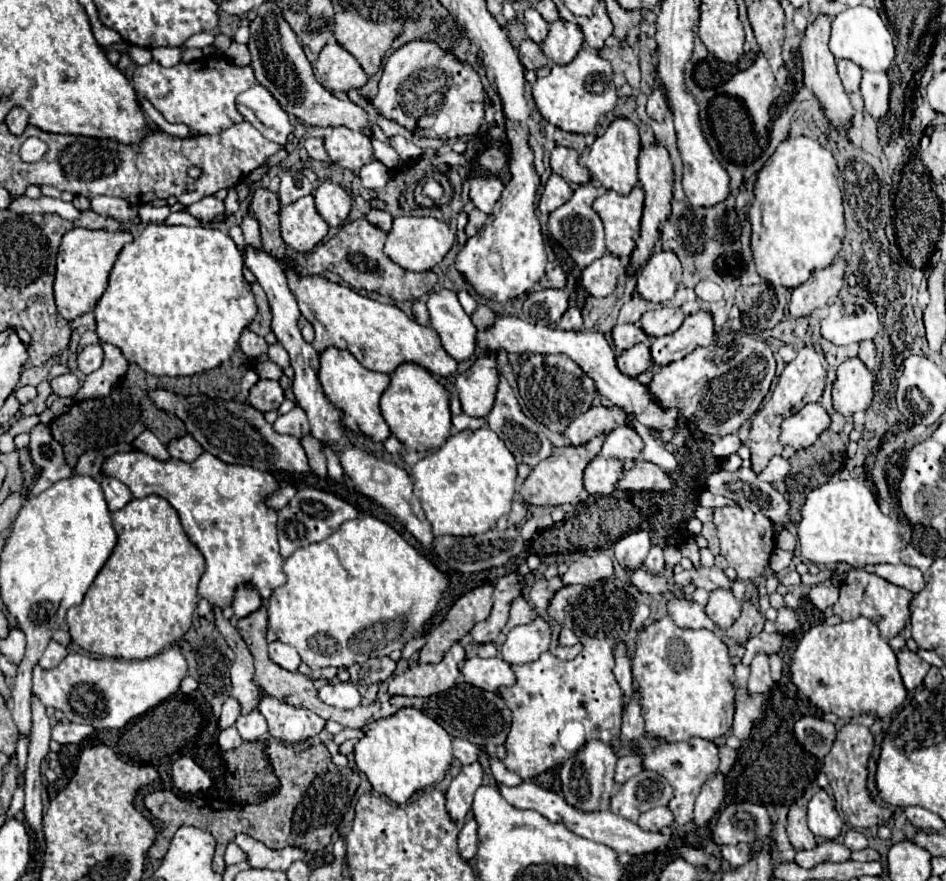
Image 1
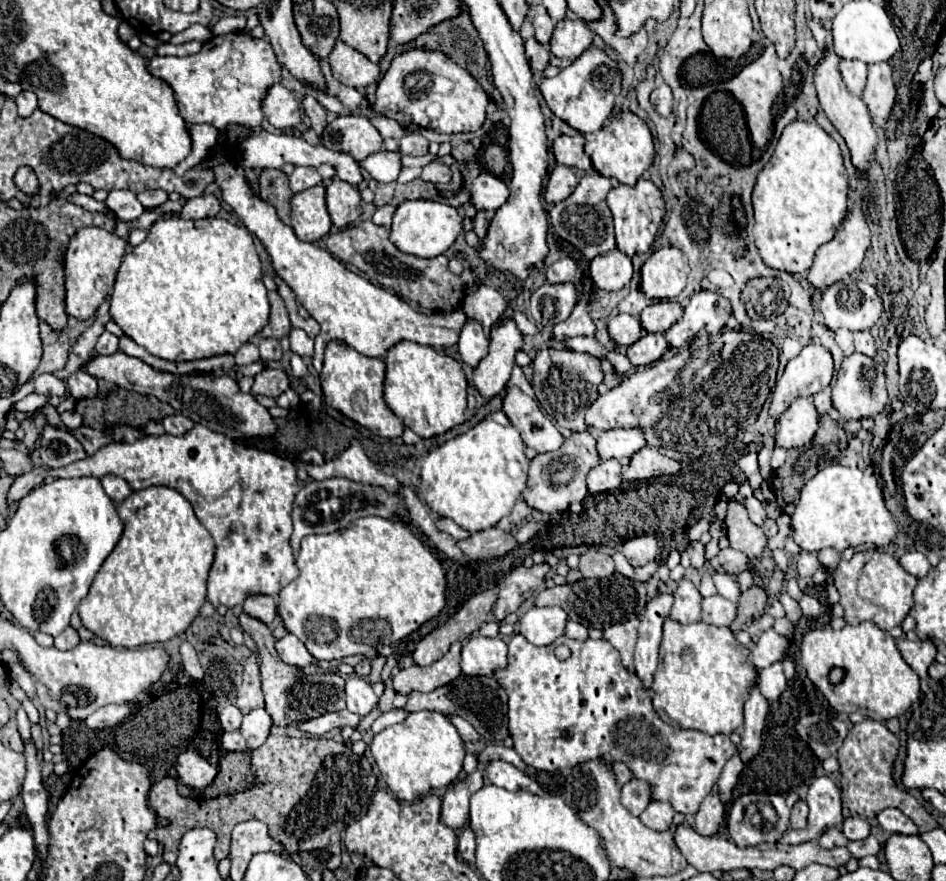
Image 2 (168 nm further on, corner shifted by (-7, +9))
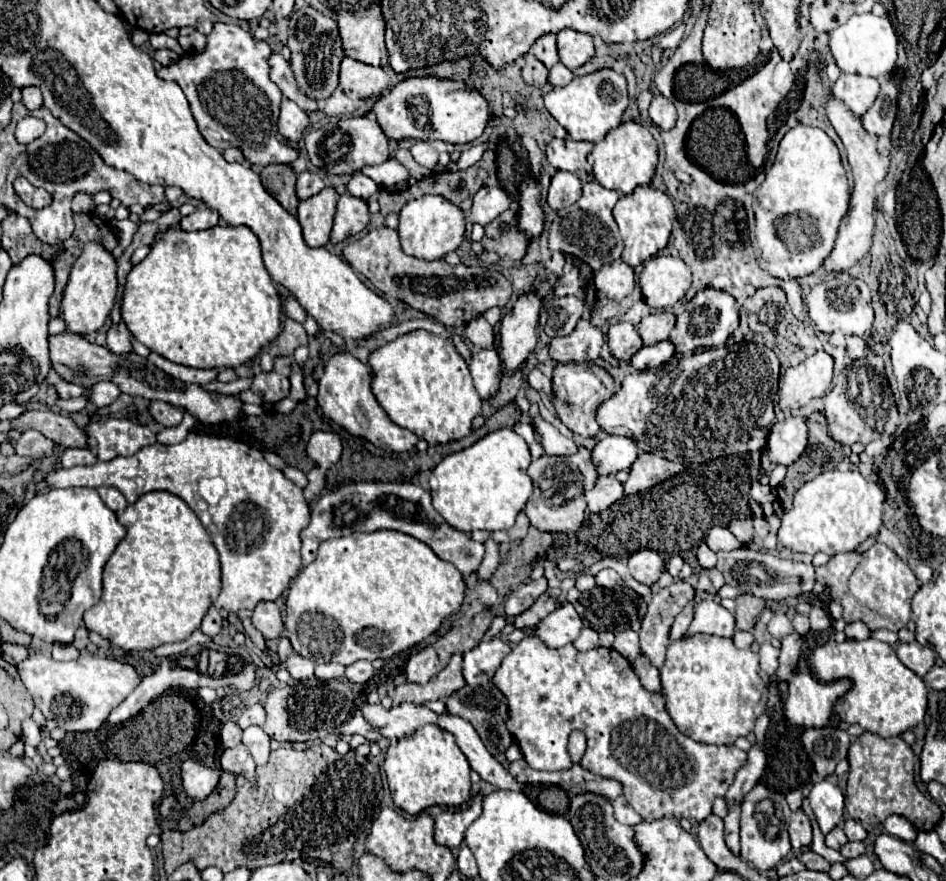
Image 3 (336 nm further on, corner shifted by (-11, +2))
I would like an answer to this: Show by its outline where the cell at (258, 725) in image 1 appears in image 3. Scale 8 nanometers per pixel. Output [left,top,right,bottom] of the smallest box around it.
[243,727,269,765]

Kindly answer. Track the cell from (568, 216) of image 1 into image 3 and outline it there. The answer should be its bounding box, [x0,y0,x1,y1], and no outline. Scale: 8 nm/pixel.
[549,181,623,271]

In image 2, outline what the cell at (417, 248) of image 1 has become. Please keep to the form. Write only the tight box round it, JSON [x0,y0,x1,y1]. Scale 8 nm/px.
[391,200,463,258]

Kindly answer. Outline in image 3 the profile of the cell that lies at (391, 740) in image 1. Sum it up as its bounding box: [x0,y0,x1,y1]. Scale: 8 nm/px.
[385,725,471,815]

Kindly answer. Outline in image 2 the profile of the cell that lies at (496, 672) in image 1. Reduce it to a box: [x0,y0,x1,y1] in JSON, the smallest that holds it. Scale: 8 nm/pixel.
[461,638,507,676]

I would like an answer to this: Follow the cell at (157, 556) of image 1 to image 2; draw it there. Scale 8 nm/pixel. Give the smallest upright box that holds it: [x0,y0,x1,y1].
[77,486,215,648]

